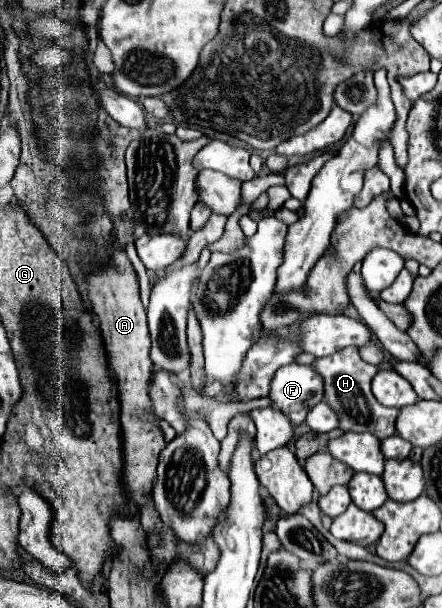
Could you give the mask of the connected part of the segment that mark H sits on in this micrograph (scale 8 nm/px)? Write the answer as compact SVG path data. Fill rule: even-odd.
M346 347L342 351L336 351L334 355L320 357L312 363L312 367L316 369L316 373L320 373L320 377L324 381L324 399L332 407L332 411L336 411L338 427L344 433L348 433L348 431L354 431L354 433L370 431L378 439L386 439L386 437L396 433L394 421L396 421L398 409L384 407L374 399L372 391L370 391L370 381L378 373L378 367L366 363L360 357L356 347Z

